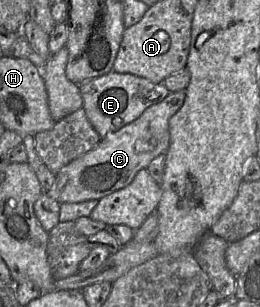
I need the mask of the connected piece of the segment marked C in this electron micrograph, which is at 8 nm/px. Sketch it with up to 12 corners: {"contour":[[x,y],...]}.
{"contour":[[185,90],[57,172],[59,203],[99,200],[167,153]]}

